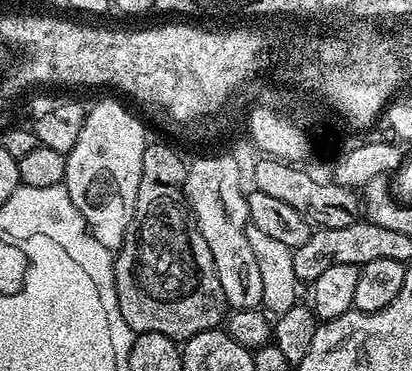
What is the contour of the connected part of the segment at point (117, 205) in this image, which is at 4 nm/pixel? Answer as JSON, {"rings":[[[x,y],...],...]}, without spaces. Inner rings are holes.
{"rings":[[[97,102],[88,107],[85,123],[75,140],[75,144],[65,154],[67,172],[64,186],[71,196],[71,204],[79,208],[83,220],[89,226],[91,236],[103,244],[110,252],[121,249],[125,237],[133,225],[133,216],[137,209],[139,196],[139,180],[143,176],[143,152],[147,145],[145,126],[125,106],[117,102]]]}

